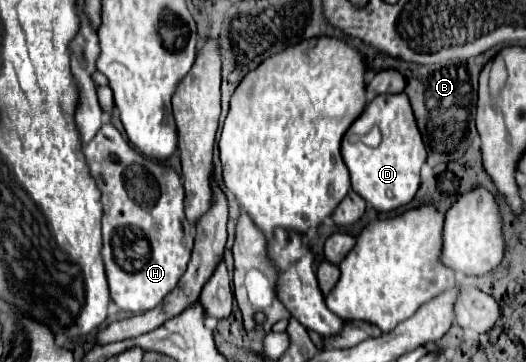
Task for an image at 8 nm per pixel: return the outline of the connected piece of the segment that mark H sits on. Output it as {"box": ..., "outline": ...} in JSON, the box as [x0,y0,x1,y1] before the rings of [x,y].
{"box":[84,123,194,315],"outline":[[[104,123],[98,135],[84,145],[84,155],[90,165],[90,173],[96,179],[98,189],[102,191],[102,259],[106,267],[106,277],[110,285],[112,301],[120,311],[128,315],[138,315],[154,309],[162,303],[162,299],[176,287],[182,273],[186,271],[192,247],[194,247],[194,227],[184,217],[184,187],[178,173],[168,169],[162,163],[150,161],[142,153],[138,153],[112,123]]]}

